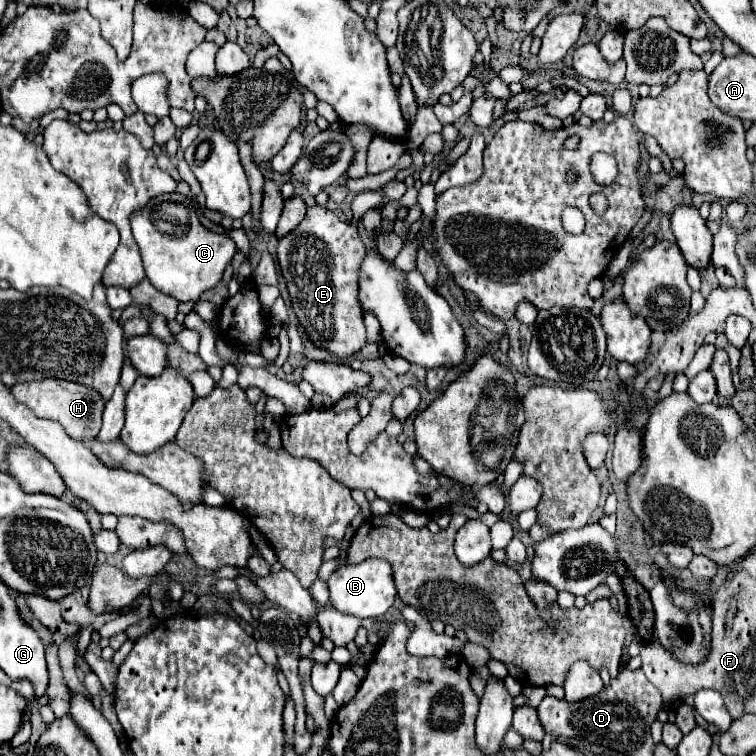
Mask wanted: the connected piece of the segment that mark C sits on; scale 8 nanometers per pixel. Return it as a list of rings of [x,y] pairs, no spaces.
[[[180,194],[150,198],[144,208],[132,212],[130,226],[152,286],[182,302],[196,302],[204,290],[214,288],[236,252],[236,244],[228,236],[208,230]]]

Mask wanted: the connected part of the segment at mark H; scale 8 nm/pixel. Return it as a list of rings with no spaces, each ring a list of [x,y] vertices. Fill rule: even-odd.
[[[44,378],[44,380],[26,382],[26,384],[16,384],[10,390],[16,402],[26,404],[38,418],[60,422],[72,438],[92,440],[98,436],[98,430],[102,424],[102,412],[104,412],[104,398],[94,388],[88,388],[84,384],[70,382],[70,380]]]

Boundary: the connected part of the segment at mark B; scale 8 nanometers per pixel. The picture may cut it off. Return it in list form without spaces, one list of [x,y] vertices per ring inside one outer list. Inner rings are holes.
[[[368,558],[360,564],[344,564],[332,572],[328,580],[330,602],[338,612],[352,614],[356,618],[382,618],[396,598],[396,588],[392,580],[392,568],[382,558]]]

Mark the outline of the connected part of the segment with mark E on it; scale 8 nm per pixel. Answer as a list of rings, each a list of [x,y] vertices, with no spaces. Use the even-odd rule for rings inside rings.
[[[314,204],[300,226],[278,242],[278,262],[300,324],[316,346],[334,352],[338,358],[352,356],[366,344],[364,308],[358,300],[358,278],[366,248],[354,224],[340,222],[332,210]]]

